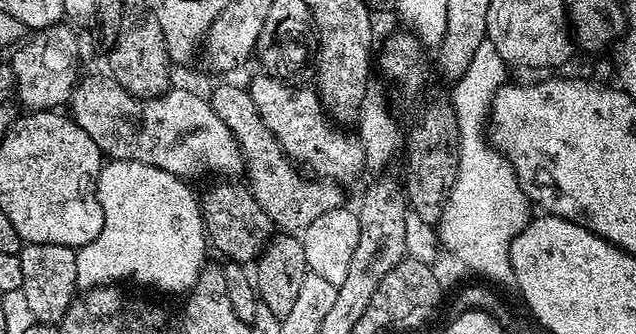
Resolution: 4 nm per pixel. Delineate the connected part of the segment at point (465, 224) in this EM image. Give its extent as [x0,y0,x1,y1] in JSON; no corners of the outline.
[435,64,531,284]

